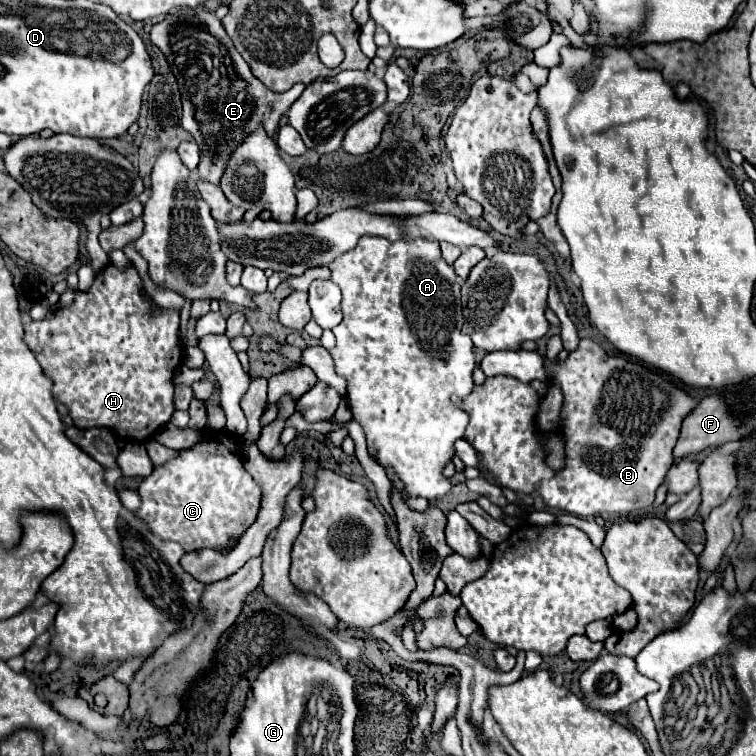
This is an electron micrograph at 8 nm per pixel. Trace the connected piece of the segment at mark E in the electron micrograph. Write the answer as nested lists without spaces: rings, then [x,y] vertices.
[[[182,7],[172,11],[162,23],[152,27],[150,41],[162,49],[178,79],[182,93],[182,127],[192,133],[198,143],[202,151],[198,173],[210,183],[220,183],[232,147],[250,135],[258,123],[266,127],[268,135],[274,135],[280,117],[304,91],[304,83],[294,85],[286,93],[272,93],[266,89],[252,75],[248,63],[236,51],[216,15],[202,7]]]

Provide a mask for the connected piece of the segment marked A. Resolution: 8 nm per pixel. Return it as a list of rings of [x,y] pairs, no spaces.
[[[364,235],[358,241],[358,247],[354,247],[354,251],[348,251],[346,255],[340,255],[338,259],[334,259],[334,263],[328,265],[330,273],[332,273],[332,281],[340,285],[342,289],[342,313],[344,319],[332,329],[336,335],[336,345],[334,349],[330,349],[330,355],[334,359],[334,369],[338,375],[342,375],[348,381],[348,403],[350,403],[350,411],[352,417],[362,425],[364,433],[366,433],[366,441],[368,441],[368,451],[372,455],[376,455],[378,463],[384,467],[394,467],[396,473],[400,475],[400,479],[406,485],[406,491],[410,491],[410,495],[414,497],[424,497],[424,499],[436,499],[436,497],[444,497],[450,491],[450,481],[442,475],[442,467],[452,459],[454,453],[454,443],[456,439],[460,439],[464,435],[466,423],[468,423],[468,415],[464,411],[458,411],[452,403],[452,395],[456,397],[466,397],[474,383],[472,383],[472,371],[474,371],[474,345],[470,343],[470,337],[462,335],[462,309],[460,309],[460,279],[454,273],[452,265],[448,265],[442,255],[440,255],[440,243],[438,241],[426,241],[422,237],[418,239],[400,239],[400,241],[388,241],[384,237],[374,237],[374,235]]]

